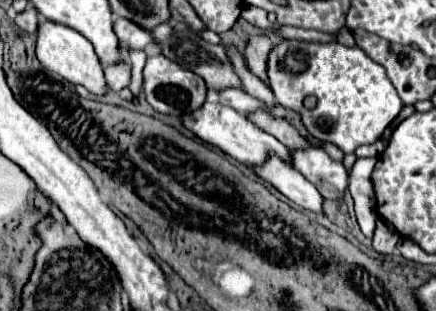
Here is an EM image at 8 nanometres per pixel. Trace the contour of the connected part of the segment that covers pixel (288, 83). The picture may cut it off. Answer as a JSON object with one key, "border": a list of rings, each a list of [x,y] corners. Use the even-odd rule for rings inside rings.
{"border":[[[283,40],[277,48],[269,54],[269,84],[275,94],[275,100],[291,110],[301,112],[303,126],[309,134],[323,142],[331,142],[339,146],[345,154],[355,152],[355,148],[363,144],[373,144],[383,130],[397,118],[397,114],[403,108],[401,98],[397,96],[397,90],[385,76],[385,68],[377,62],[373,62],[361,48],[347,48],[339,42],[335,44],[307,44],[299,40]],[[305,96],[317,96],[317,106],[313,110],[305,110],[303,98]]]}

